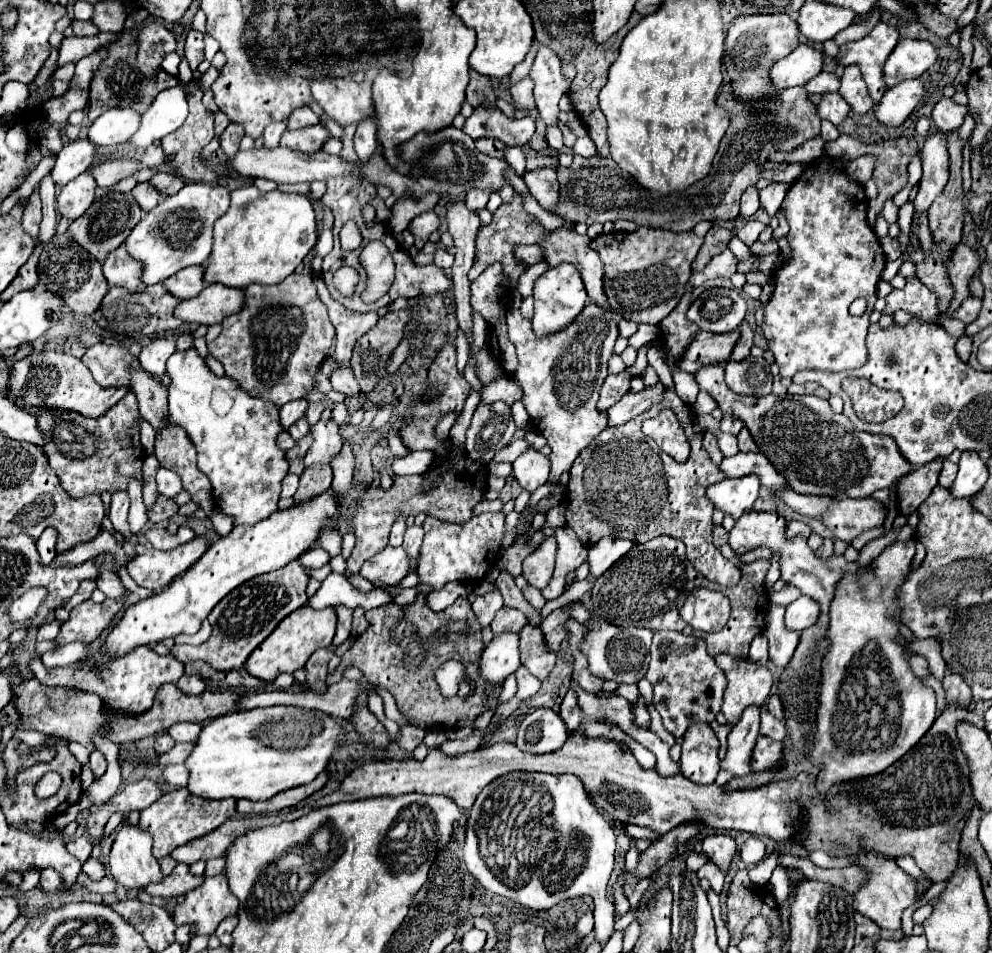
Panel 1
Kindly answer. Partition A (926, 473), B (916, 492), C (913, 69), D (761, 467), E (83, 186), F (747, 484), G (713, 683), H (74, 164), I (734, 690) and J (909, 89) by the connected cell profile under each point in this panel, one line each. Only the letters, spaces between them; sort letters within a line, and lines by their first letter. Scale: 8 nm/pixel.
A B
C
D
E
F
G
H
I
J

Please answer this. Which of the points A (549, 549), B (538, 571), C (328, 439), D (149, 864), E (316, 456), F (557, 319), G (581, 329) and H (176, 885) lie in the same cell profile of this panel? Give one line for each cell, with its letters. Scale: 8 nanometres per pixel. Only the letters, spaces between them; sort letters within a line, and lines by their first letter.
A B
C E
D
F
G
H

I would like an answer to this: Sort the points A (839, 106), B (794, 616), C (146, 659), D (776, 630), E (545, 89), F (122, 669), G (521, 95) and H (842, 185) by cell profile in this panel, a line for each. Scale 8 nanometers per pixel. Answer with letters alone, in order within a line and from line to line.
A
B
C F
D
E
G
H

